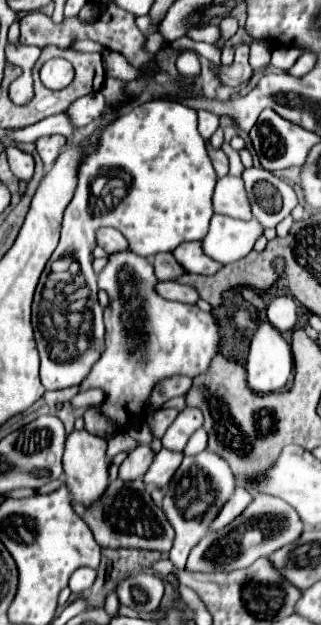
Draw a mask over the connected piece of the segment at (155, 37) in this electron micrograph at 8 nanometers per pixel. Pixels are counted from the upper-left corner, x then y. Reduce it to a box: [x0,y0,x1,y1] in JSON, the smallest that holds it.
[144,32,165,53]

